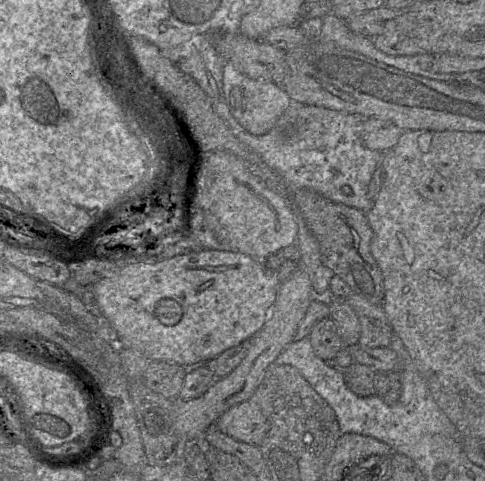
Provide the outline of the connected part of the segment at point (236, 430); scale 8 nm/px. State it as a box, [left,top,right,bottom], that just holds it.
[215,400,269,447]

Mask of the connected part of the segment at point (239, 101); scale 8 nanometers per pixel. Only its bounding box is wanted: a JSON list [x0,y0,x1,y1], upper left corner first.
[223,62,292,133]

